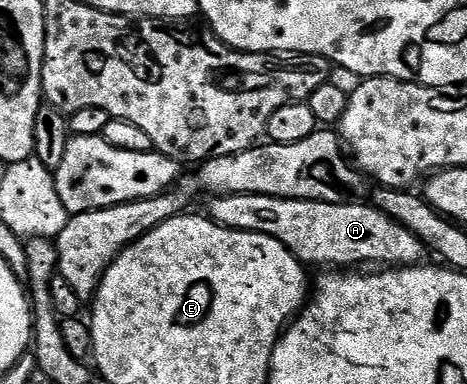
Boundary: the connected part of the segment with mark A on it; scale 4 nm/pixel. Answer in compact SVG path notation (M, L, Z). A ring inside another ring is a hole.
M225 194L222 196L215 196L210 199L211 211L209 217L212 222L218 222L220 226L227 226L231 230L247 230L251 234L264 234L270 238L275 238L281 244L285 244L285 248L290 254L295 255L300 262L310 264L312 262L315 266L323 266L319 268L359 268L362 262L379 262L375 264L386 264L391 268L398 268L400 266L417 266L424 261L425 247L423 242L413 236L413 232L409 232L409 228L405 228L401 224L397 224L397 220L393 220L385 212L381 212L373 204L367 206L351 206L347 202L310 202L309 200L293 200L292 198L274 198L273 196L261 196L260 194Z

